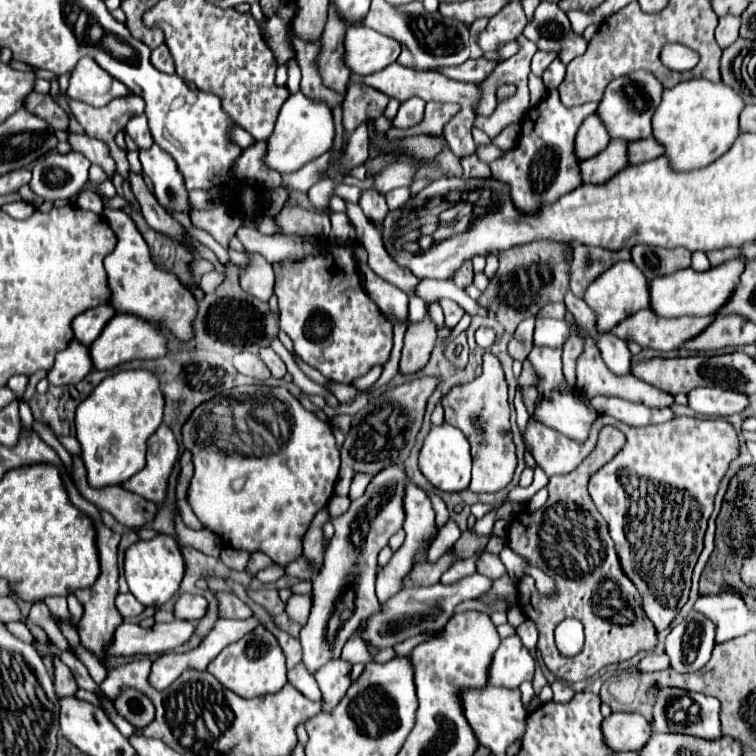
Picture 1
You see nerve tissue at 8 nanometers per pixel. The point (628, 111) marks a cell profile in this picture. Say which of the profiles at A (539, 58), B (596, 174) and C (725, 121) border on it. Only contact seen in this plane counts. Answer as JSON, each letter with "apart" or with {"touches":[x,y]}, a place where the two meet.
{"A":"apart","B":{"touches":[620,138]},"C":{"touches":[655,112]}}

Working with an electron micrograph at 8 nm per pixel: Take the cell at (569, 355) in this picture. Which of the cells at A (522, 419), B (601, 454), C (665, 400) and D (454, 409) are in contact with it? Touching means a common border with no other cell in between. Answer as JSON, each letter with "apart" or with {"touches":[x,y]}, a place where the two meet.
{"A":"apart","B":"apart","C":{"touches":[576,362]},"D":"apart"}

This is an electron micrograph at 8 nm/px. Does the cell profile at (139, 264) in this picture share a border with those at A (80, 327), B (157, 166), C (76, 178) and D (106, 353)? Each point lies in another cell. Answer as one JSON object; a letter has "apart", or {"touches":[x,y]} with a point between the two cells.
{"A":{"touches":[112,307]},"B":"apart","C":"apart","D":{"touches":[139,317]}}

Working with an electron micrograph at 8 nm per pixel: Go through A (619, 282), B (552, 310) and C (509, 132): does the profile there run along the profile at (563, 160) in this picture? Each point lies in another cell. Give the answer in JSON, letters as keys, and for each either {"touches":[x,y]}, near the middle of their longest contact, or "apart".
{"A":"apart","B":"apart","C":{"touches":[517,140]}}

